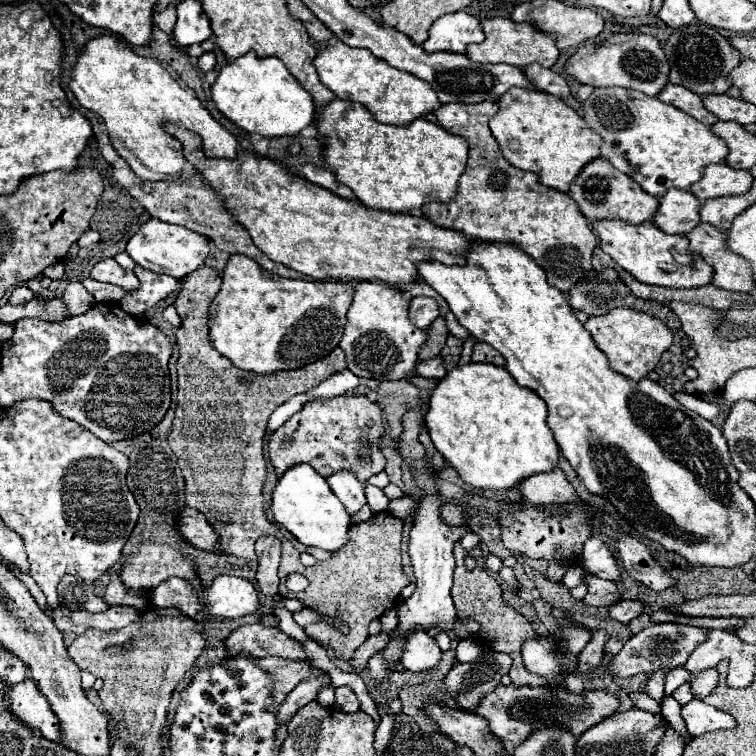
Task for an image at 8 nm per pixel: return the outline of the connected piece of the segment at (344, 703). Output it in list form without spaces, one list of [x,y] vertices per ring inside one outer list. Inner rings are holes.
[[[348,686],[336,688],[336,708],[342,710],[342,712],[356,712],[356,710],[360,710],[360,702],[358,702],[356,694]]]

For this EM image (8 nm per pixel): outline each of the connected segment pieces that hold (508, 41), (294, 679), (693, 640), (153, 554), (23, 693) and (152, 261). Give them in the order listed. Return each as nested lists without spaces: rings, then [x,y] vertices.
[[[490,18],[482,22],[482,30],[486,34],[486,40],[482,44],[470,44],[466,48],[466,54],[474,62],[492,62],[492,64],[512,64],[518,68],[526,68],[528,64],[542,64],[550,68],[558,60],[558,48],[552,36],[540,32],[532,24],[516,24],[508,18]]]
[[[272,656],[272,658],[260,658],[256,660],[256,664],[260,664],[260,668],[264,668],[264,672],[272,676],[272,682],[274,682],[272,702],[276,704],[280,704],[284,696],[296,684],[300,684],[300,680],[306,680],[308,676],[312,676],[312,664],[308,664],[306,660],[284,660],[284,658]]]
[[[662,622],[662,624],[652,624],[648,628],[644,628],[642,632],[634,634],[624,648],[614,656],[612,664],[608,666],[608,670],[612,672],[612,676],[634,676],[634,674],[654,674],[660,668],[678,668],[684,666],[688,656],[694,652],[694,648],[698,648],[704,638],[708,638],[708,628],[698,628],[698,626],[690,626],[690,624],[676,624],[676,622]]]
[[[142,543],[140,550],[122,566],[124,584],[132,588],[152,590],[170,576],[196,578],[198,574],[192,560],[182,558],[180,552],[166,544]]]
[[[32,680],[12,684],[4,688],[4,700],[10,702],[10,712],[16,714],[26,728],[42,730],[42,736],[60,742],[60,730],[56,726],[56,716],[48,708],[48,700],[36,690]]]
[[[150,218],[128,240],[126,252],[138,266],[142,266],[146,270],[152,270],[158,274],[168,274],[176,280],[182,280],[190,272],[204,266],[204,260],[208,256],[208,238],[204,238],[202,234],[196,234],[184,226],[176,226],[176,224],[168,224],[168,222]]]

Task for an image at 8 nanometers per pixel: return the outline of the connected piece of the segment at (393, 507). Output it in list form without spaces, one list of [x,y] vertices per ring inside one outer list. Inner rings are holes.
[[[402,496],[402,498],[396,498],[396,500],[390,500],[388,504],[388,512],[400,520],[404,518],[412,517],[416,515],[418,509],[418,502],[414,501],[408,496]]]

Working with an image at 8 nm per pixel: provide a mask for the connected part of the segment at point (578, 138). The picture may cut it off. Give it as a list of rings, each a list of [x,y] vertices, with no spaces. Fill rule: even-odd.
[[[510,88],[498,100],[498,112],[490,118],[490,130],[512,166],[538,174],[542,184],[562,192],[568,192],[578,172],[600,156],[602,146],[600,136],[570,106],[540,90]]]

